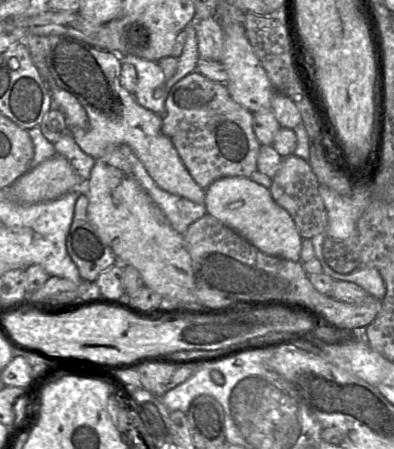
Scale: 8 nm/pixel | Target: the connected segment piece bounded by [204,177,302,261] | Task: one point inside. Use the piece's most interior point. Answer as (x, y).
(244, 206)

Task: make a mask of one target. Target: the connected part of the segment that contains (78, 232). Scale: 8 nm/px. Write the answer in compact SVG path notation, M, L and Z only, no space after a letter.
M80 193L66 238L66 250L81 278L93 283L100 273L116 264L116 257L90 223L87 208L88 198L84 193Z

